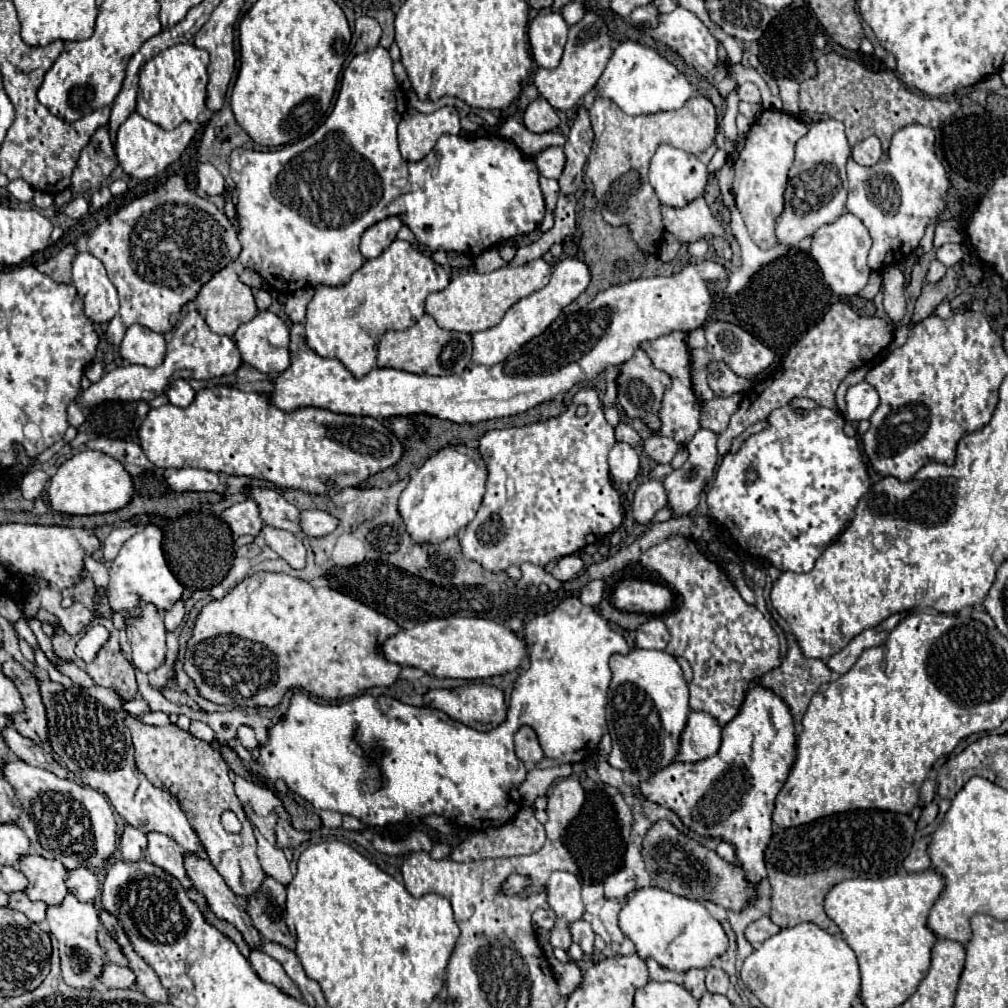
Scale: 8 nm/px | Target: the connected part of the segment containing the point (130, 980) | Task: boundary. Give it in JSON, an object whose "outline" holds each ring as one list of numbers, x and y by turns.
{"outline":[[106,962,102,966,102,974,98,976,98,982,106,988,130,988,134,984,134,972,126,966,118,966,112,962]]}

